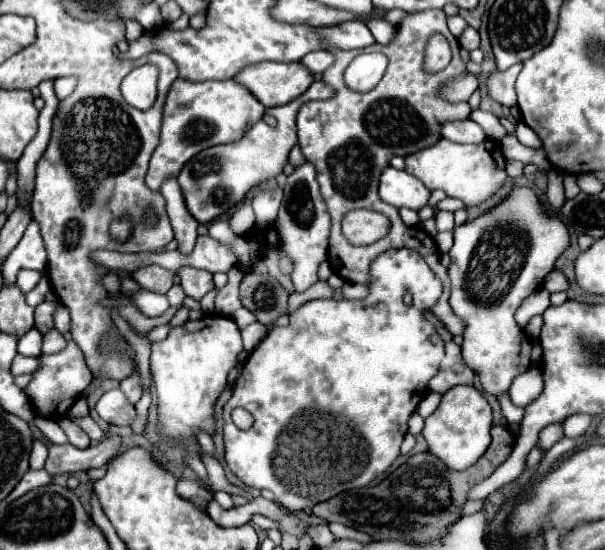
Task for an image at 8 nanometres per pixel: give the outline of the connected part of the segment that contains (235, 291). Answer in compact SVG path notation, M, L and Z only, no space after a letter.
M233 267L229 273L229 283L217 291L217 297L215 297L215 313L219 315L231 315L235 309L241 307L241 301L239 301L239 283L243 279L243 271Z

